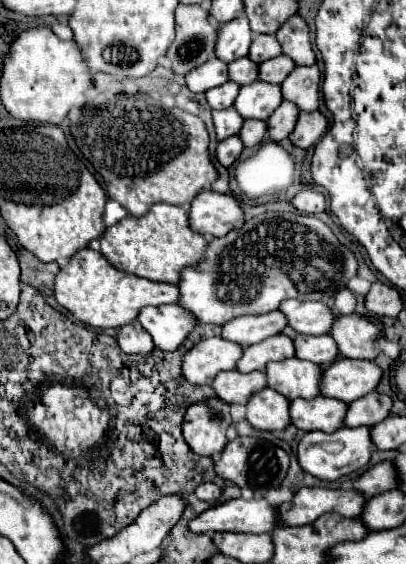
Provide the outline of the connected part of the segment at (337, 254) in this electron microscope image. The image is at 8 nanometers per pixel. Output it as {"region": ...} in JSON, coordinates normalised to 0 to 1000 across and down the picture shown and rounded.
{"region":[[[648,376],[618,390],[603,390],[594,404],[579,404],[569,408],[564,415],[544,418],[544,422],[525,422],[515,433],[510,433],[510,443],[505,443],[505,457],[490,465],[490,468],[475,468],[475,472],[456,472],[446,479],[446,489],[441,489],[441,532],[436,539],[470,553],[480,560],[485,571],[500,571],[500,574],[534,574],[534,578],[549,578],[559,574],[564,567],[584,564],[584,560],[599,560],[599,557],[658,557],[658,553],[672,553],[687,546],[692,532],[707,532],[707,528],[732,528],[732,532],[786,532],[786,535],[815,535],[815,528],[825,525],[825,518],[835,518],[869,489],[879,486],[879,461],[874,454],[865,450],[860,440],[840,436],[835,426],[820,418],[820,411],[781,387],[771,383],[751,383],[751,379],[736,379],[736,376]]]}

